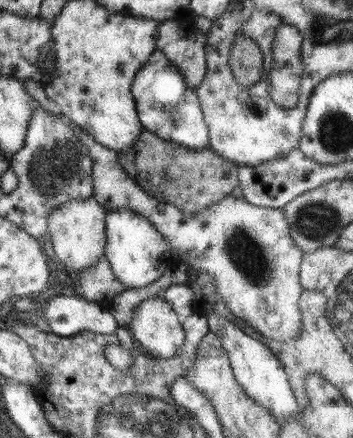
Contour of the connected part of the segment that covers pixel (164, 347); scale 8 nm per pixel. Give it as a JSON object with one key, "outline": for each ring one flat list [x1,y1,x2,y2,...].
{"outline":[[155,295,137,304,127,330,148,356,169,359,181,352,184,342,185,331,180,320,162,296]]}

